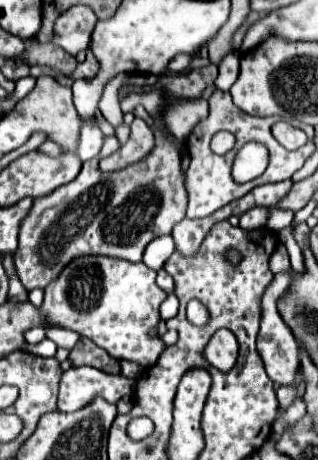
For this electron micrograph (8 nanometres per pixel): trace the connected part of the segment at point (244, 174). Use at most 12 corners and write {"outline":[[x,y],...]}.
{"outline":[[248,142],[234,156],[238,184],[262,176],[266,146]]}

